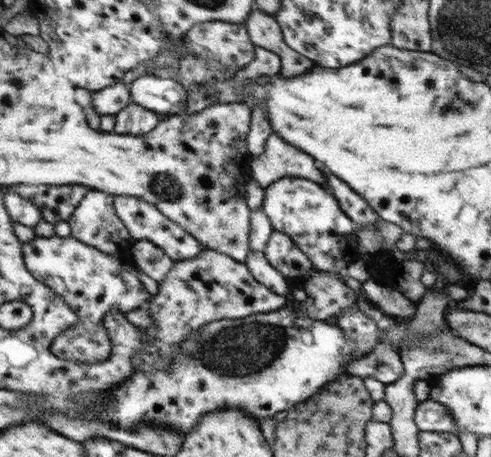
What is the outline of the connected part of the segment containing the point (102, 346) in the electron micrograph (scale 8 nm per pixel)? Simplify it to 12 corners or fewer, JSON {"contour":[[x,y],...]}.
{"contour":[[74,236],[25,242],[36,278],[86,310],[84,364],[114,344],[104,318],[148,306],[136,262]]}

